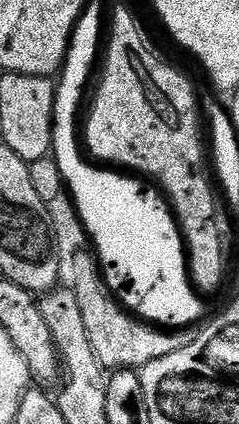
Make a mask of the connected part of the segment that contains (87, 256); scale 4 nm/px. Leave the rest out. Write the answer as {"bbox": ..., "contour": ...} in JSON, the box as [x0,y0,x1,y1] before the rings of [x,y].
{"bbox":[51,210,193,370],"contour":[[[70,210],[65,220],[54,219],[51,227],[57,245],[60,283],[67,286],[69,291],[75,294],[75,302],[79,302],[83,323],[87,325],[87,338],[91,338],[91,350],[95,350],[95,358],[99,358],[102,368],[140,370],[146,364],[155,362],[155,358],[167,358],[167,354],[175,354],[175,350],[183,350],[183,346],[193,341],[192,331],[158,330],[122,307],[105,284],[105,277],[91,247],[89,234],[76,211]]]}

